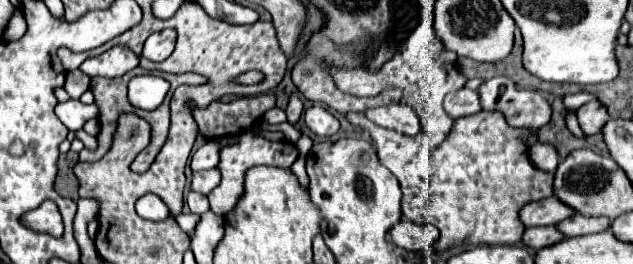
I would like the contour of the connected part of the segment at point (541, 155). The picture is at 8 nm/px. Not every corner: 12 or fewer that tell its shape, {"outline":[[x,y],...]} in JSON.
{"outline":[[536,142],[530,162],[544,172],[554,172],[558,154],[552,144]]}

